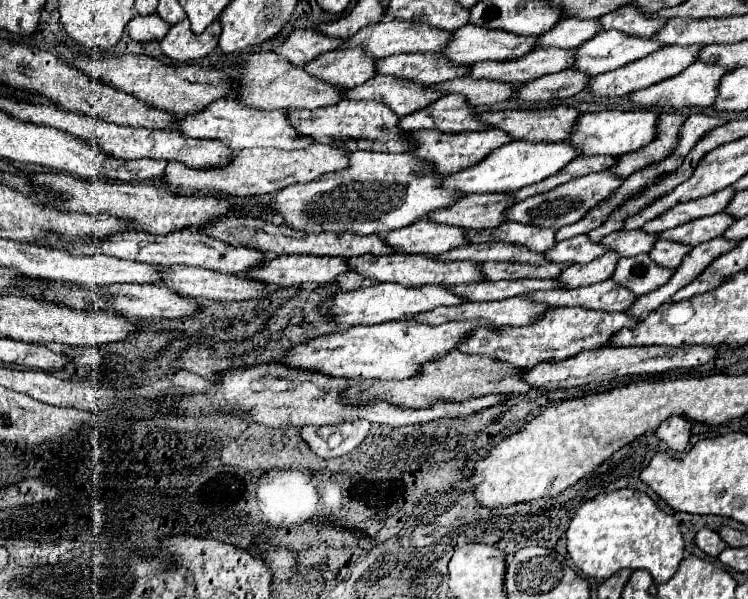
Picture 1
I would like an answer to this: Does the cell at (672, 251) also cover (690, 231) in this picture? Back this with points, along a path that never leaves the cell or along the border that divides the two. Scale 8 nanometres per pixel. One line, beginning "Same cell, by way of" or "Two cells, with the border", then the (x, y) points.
Two cells, with the border (658, 239), (672, 240), (673, 242), (682, 242), (683, 244), (690, 244), (694, 247)

